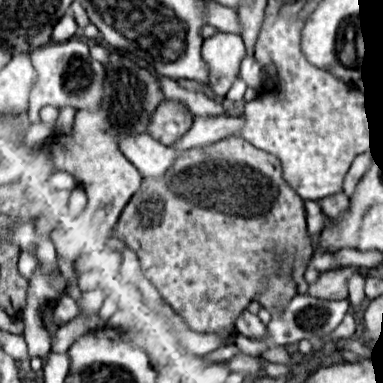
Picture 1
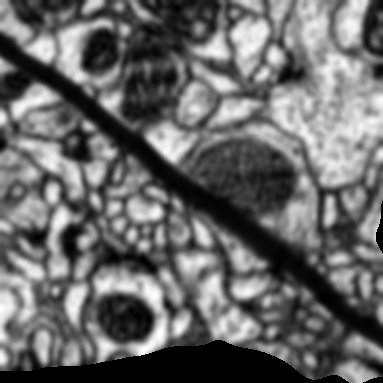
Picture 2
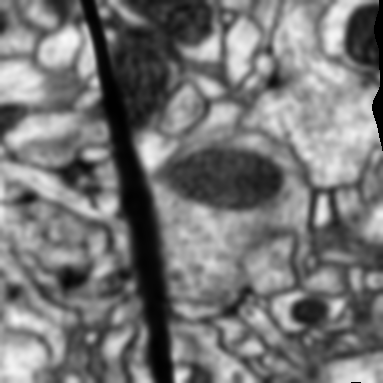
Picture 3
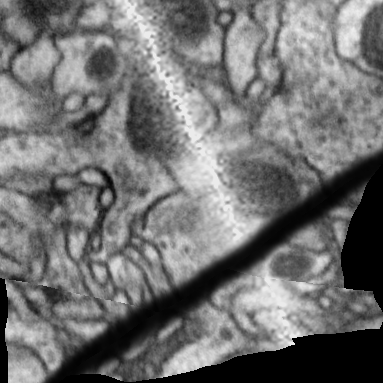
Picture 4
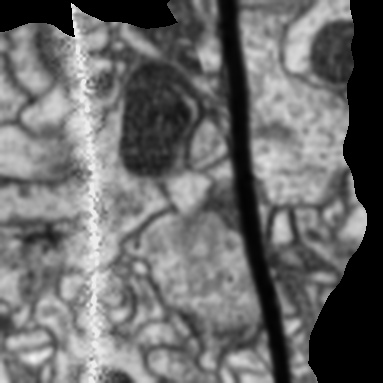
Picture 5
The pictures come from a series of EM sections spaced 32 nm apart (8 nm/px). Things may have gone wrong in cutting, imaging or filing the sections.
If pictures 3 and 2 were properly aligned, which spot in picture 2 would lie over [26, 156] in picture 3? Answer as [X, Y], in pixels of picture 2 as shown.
[30, 125]

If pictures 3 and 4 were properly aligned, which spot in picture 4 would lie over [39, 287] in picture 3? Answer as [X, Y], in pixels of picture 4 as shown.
[27, 302]

